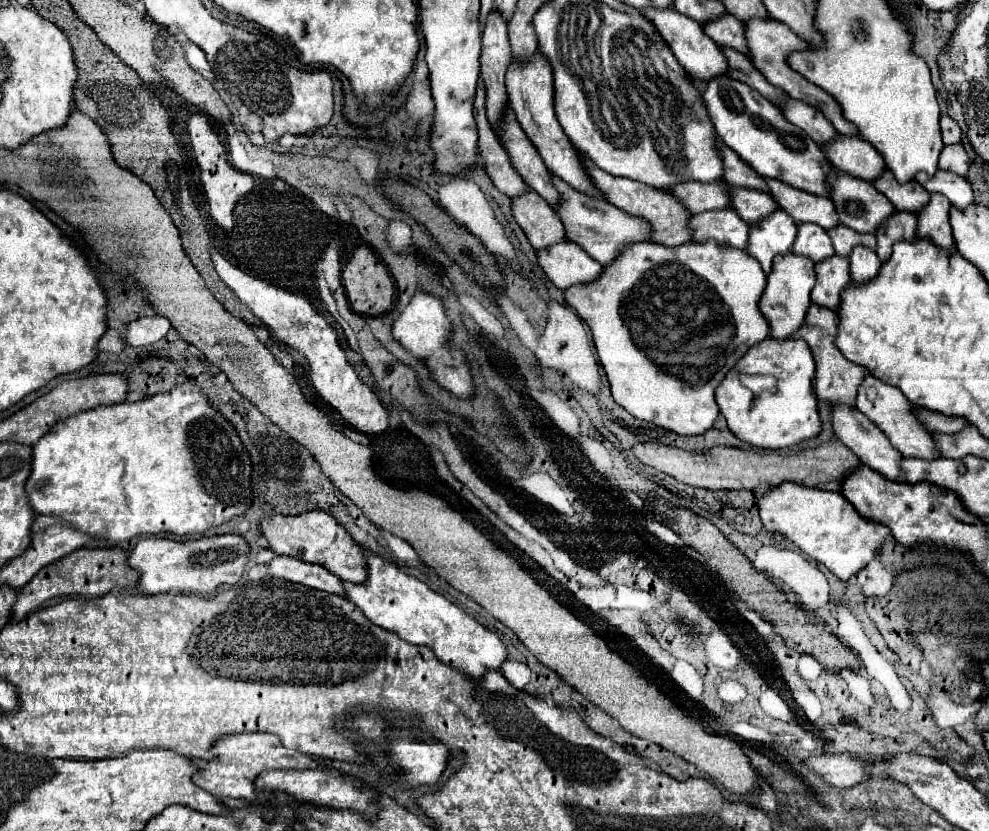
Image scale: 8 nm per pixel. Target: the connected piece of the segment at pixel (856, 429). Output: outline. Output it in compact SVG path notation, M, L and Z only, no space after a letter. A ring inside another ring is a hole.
M832 408L832 412L834 412L832 422L834 422L836 436L840 438L842 444L852 448L852 452L856 452L856 456L860 456L862 464L868 464L872 470L880 472L888 480L902 480L904 470L900 464L902 464L904 456L890 444L890 440L884 436L884 432L880 432L880 428L876 428L876 424L872 424L860 410L848 412L848 408Z

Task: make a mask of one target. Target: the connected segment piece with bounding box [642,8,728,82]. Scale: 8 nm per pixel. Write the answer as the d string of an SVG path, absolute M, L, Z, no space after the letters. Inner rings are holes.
M656 8L652 12L642 12L656 28L658 32L662 32L662 38L668 42L670 50L674 52L676 60L682 64L682 68L694 78L694 80L712 80L716 76L724 76L728 72L728 60L722 52L722 48L710 38L706 36L706 32L702 30L700 24L696 24L696 20L688 20L686 16L680 16L680 12L666 8L664 12L656 12Z

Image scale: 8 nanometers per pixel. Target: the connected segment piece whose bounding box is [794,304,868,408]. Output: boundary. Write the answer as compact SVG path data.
M812 304L806 314L806 324L794 334L794 338L806 340L816 360L816 384L814 384L816 396L828 406L844 404L844 406L856 408L856 392L858 392L860 382L868 374L868 370L844 358L844 354L836 346L836 334L838 334L838 314L828 308L818 308L816 304Z

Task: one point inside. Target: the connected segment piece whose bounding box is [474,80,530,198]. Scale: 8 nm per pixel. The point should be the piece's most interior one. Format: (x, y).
(498, 166)

